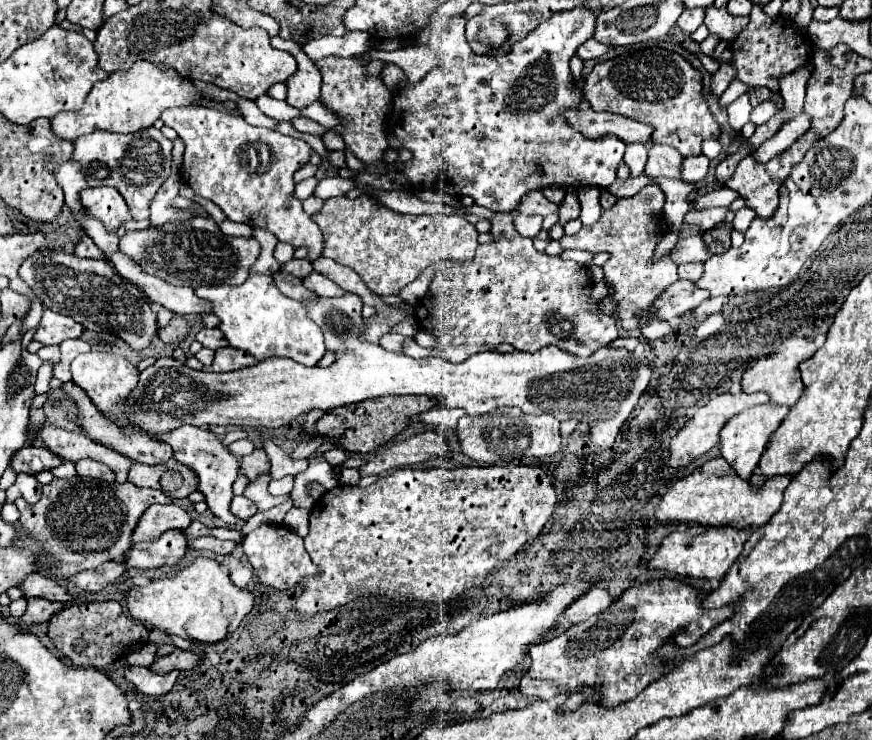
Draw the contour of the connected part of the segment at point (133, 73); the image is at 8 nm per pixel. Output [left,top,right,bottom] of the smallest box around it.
[51,61,207,141]

